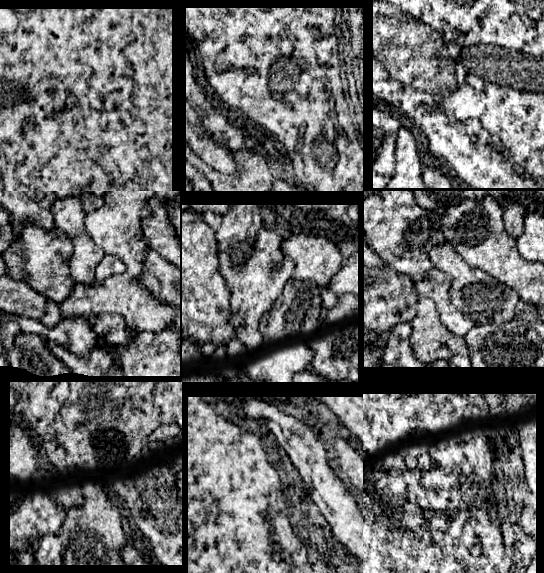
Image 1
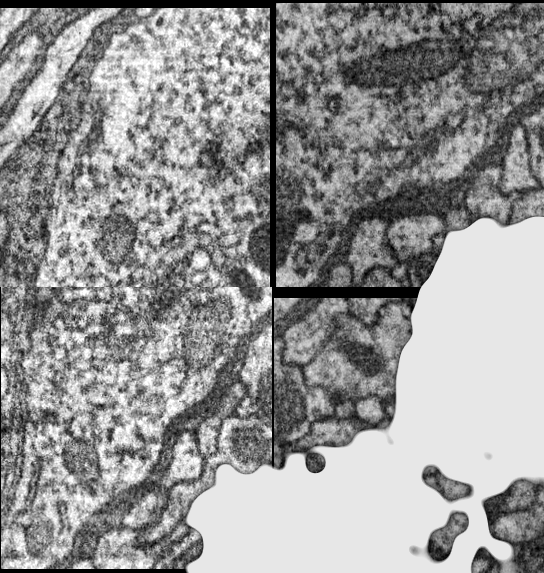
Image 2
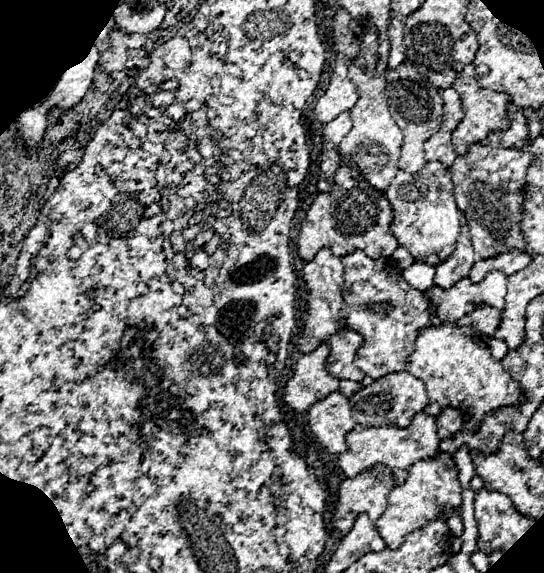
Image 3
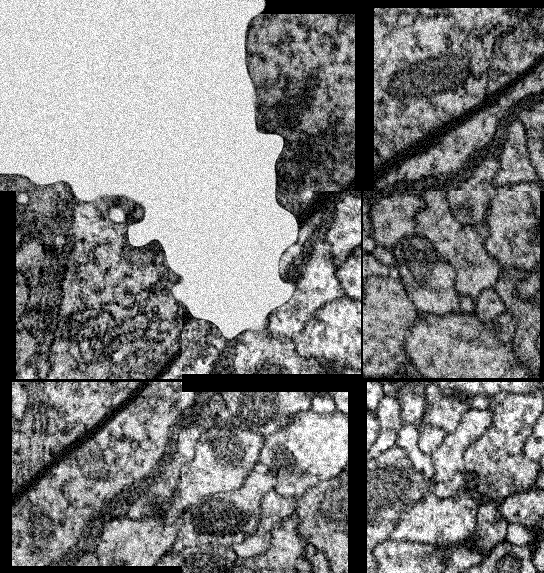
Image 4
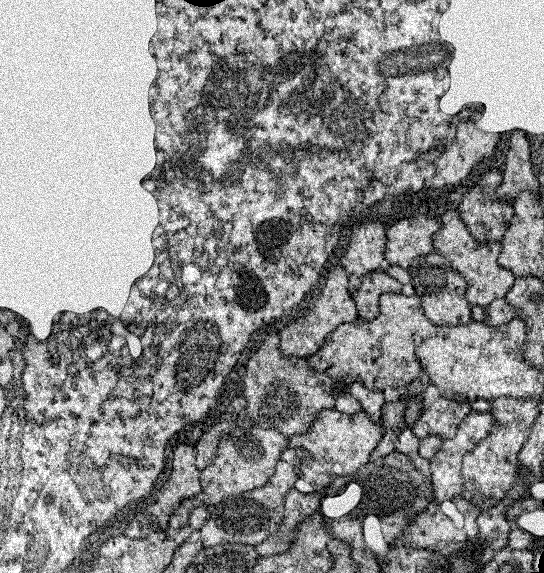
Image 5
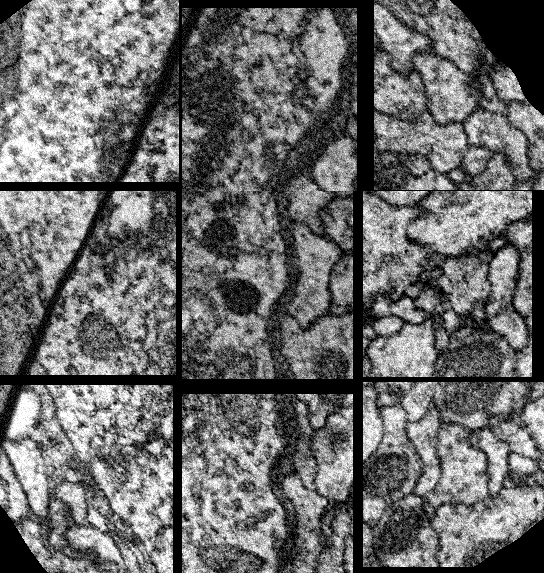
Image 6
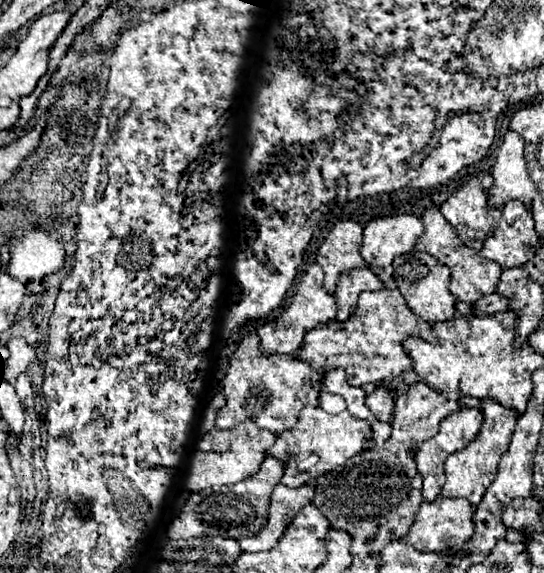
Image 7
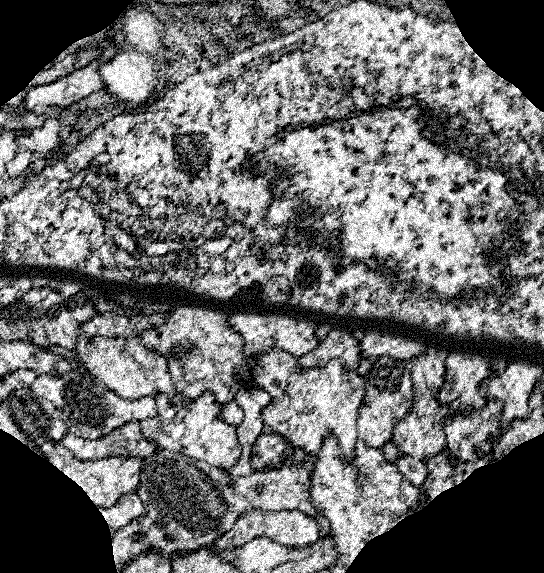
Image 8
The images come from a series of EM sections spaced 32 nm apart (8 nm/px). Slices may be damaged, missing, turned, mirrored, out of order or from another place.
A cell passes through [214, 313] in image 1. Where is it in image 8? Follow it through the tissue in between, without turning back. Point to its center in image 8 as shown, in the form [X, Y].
[471, 438]

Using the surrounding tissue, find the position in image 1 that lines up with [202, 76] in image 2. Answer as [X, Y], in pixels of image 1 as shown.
[150, 91]

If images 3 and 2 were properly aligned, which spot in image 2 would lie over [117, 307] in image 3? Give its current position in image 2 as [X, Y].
[175, 170]

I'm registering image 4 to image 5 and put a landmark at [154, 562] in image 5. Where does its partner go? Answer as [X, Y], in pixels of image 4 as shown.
[158, 546]

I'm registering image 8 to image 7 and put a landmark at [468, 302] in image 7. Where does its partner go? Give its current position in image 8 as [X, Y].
[397, 448]

